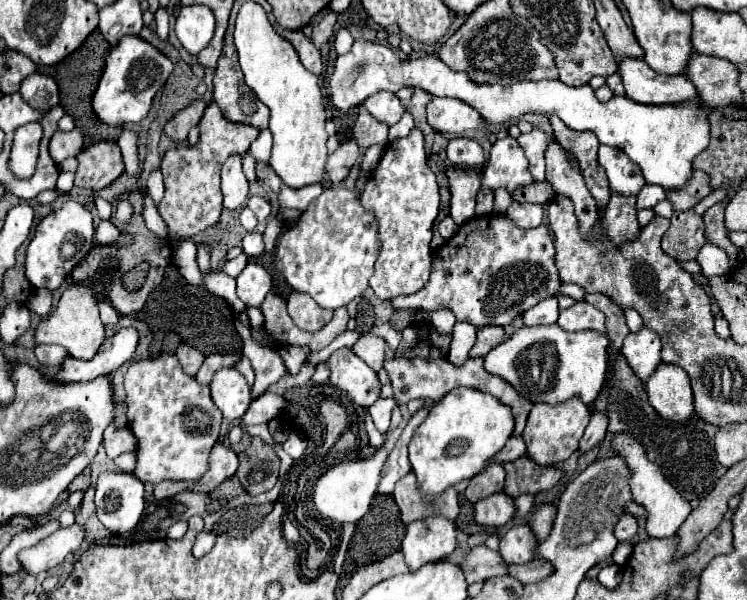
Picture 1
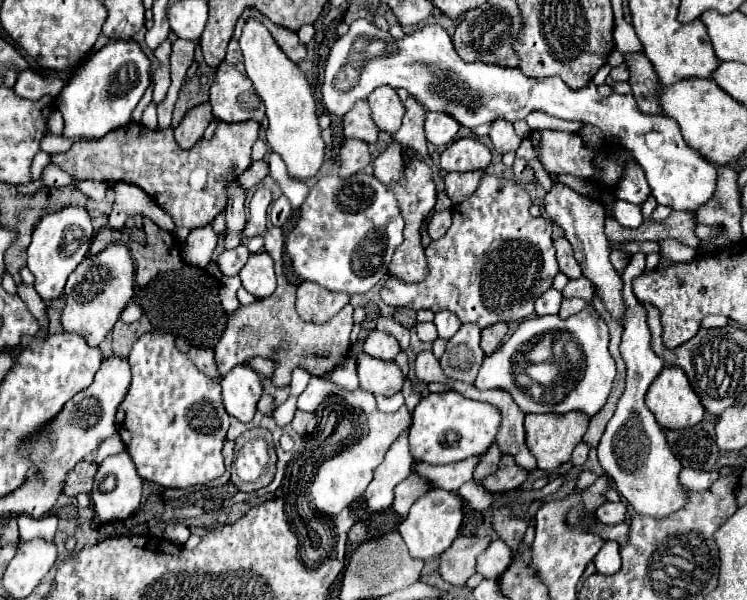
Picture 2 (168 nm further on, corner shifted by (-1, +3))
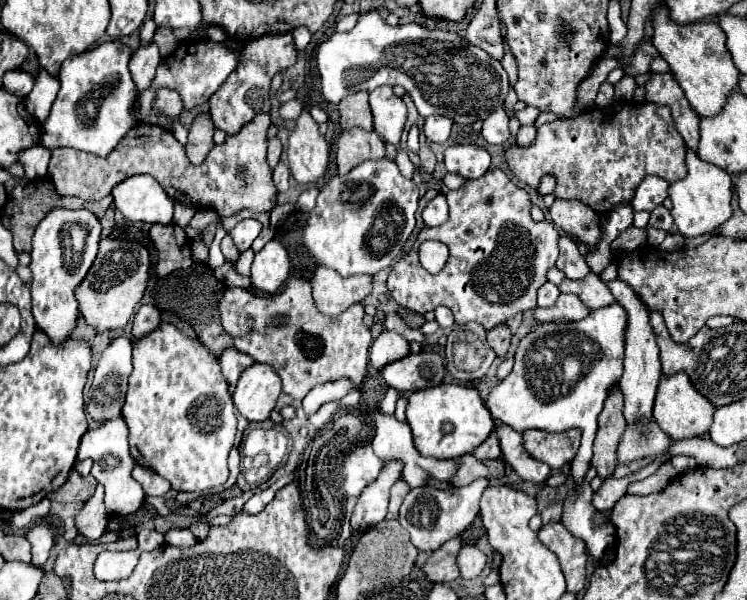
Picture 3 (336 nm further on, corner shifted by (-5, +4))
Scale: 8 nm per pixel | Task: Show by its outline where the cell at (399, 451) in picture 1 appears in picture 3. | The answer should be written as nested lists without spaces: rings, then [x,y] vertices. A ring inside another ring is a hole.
[[[391,461],[387,463],[379,477],[363,489],[359,495],[359,501],[355,505],[353,517],[351,517],[351,529],[353,531],[367,531],[371,525],[379,523],[387,515],[387,501],[389,501],[389,489],[393,483],[401,477],[401,463]]]

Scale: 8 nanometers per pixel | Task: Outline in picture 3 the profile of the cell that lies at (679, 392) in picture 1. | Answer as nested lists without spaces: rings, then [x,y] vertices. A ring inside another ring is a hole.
[[[681,371],[677,375],[671,377],[663,377],[657,389],[657,397],[655,397],[655,411],[653,417],[657,421],[657,425],[673,439],[685,439],[685,437],[701,437],[709,431],[711,423],[713,423],[713,411],[715,407],[689,383],[689,377]]]

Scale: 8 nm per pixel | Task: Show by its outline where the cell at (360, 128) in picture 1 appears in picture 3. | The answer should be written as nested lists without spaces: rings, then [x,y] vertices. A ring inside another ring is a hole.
[[[365,91],[347,95],[339,103],[339,123],[343,129],[351,129],[351,127],[363,127],[367,131],[373,129],[373,115]]]

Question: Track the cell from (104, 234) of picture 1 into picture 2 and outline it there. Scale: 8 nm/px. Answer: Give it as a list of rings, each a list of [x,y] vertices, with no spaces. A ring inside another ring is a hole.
[[[119,182],[115,184],[113,190],[115,190],[115,204],[113,204],[113,212],[109,214],[109,228],[121,230],[127,216],[141,214],[141,216],[151,218],[161,228],[169,232],[173,230],[171,218],[141,188],[127,182]]]

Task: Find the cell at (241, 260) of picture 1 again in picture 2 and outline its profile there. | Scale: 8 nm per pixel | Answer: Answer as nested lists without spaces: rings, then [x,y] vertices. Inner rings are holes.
[[[237,246],[233,250],[225,250],[219,256],[217,264],[219,264],[223,276],[237,276],[239,270],[245,266],[247,258],[249,258],[249,250],[245,246]]]

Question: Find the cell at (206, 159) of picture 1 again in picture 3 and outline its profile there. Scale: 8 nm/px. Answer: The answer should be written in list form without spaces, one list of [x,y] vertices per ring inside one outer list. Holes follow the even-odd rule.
[[[267,113],[255,115],[253,121],[247,123],[237,135],[229,135],[223,145],[215,145],[211,149],[211,153],[207,155],[207,159],[203,161],[203,165],[195,167],[189,163],[183,145],[173,137],[171,131],[167,131],[163,127],[139,123],[129,131],[129,135],[125,135],[125,139],[121,139],[121,143],[115,147],[115,151],[109,153],[109,157],[95,157],[85,151],[73,151],[73,149],[53,149],[47,175],[51,177],[55,191],[59,195],[73,195],[73,197],[81,197],[85,201],[99,201],[99,199],[107,197],[113,191],[113,187],[127,177],[153,175],[171,199],[183,201],[183,203],[193,203],[197,207],[215,209],[221,217],[231,217],[231,215],[239,213],[241,209],[251,209],[255,213],[269,213],[277,205],[277,187],[271,179],[271,169],[267,163],[267,129],[269,129],[269,125],[271,125],[271,117]]]

